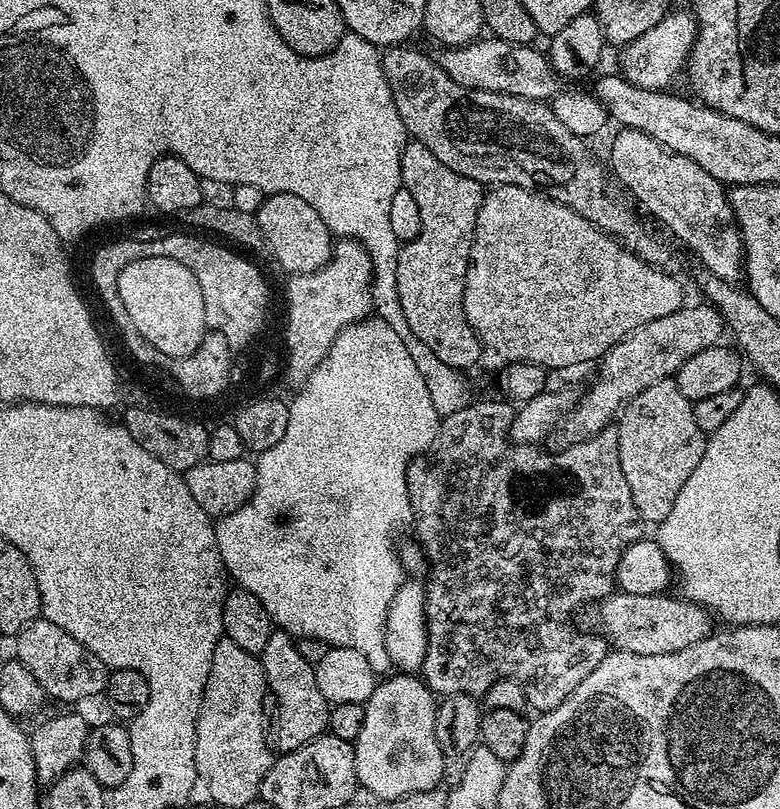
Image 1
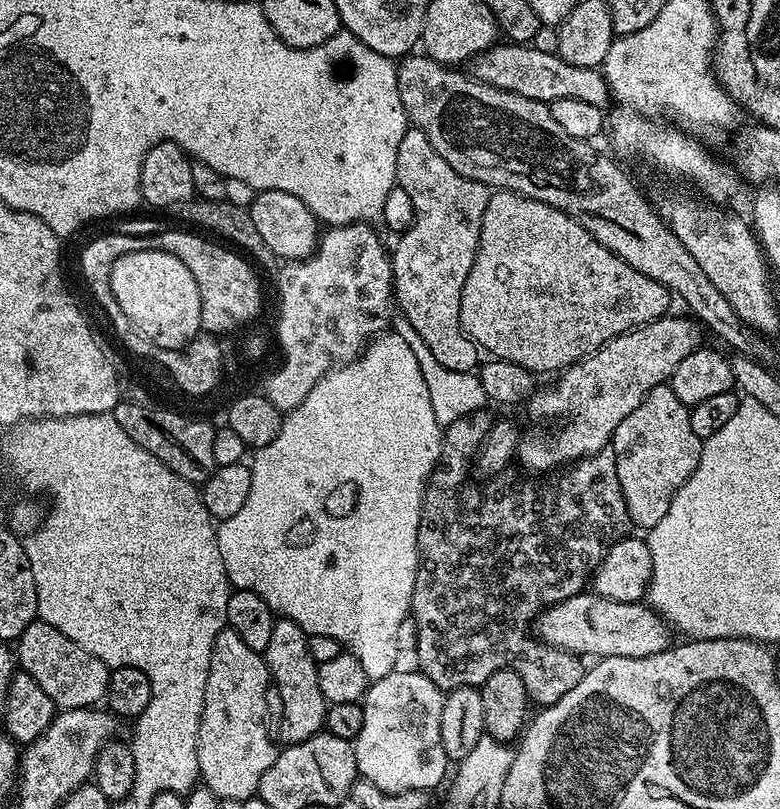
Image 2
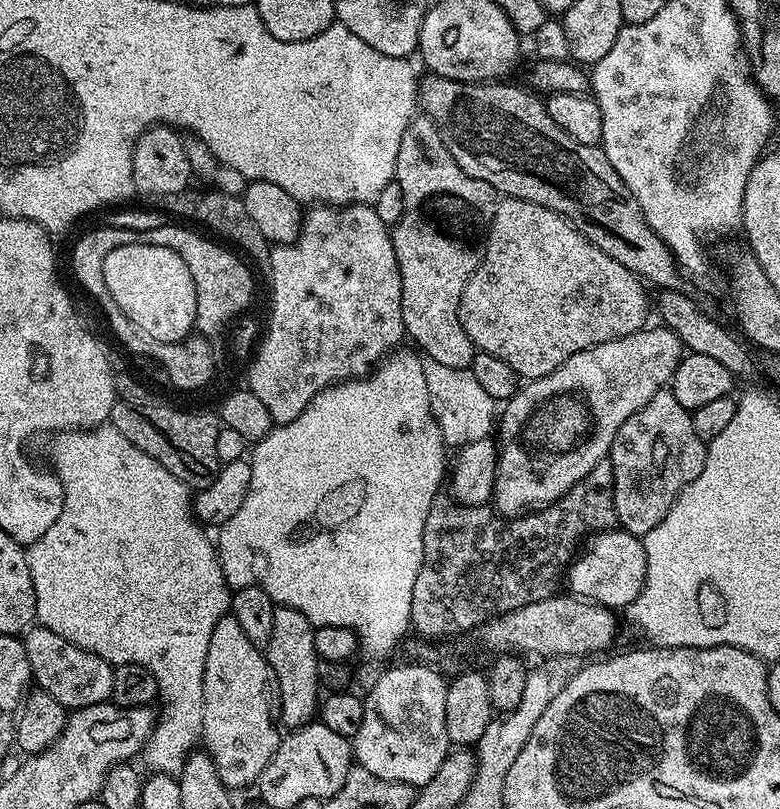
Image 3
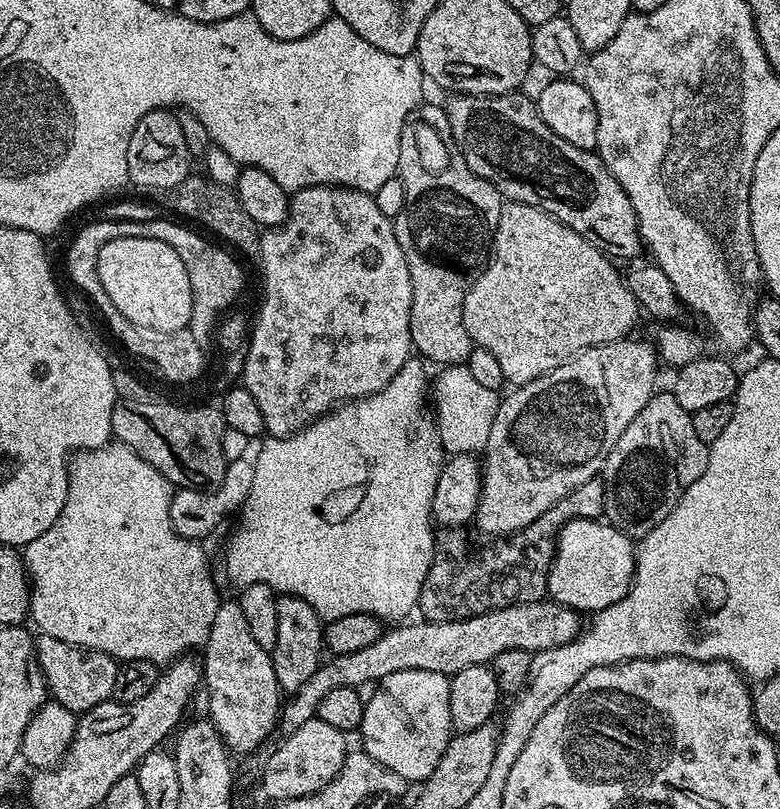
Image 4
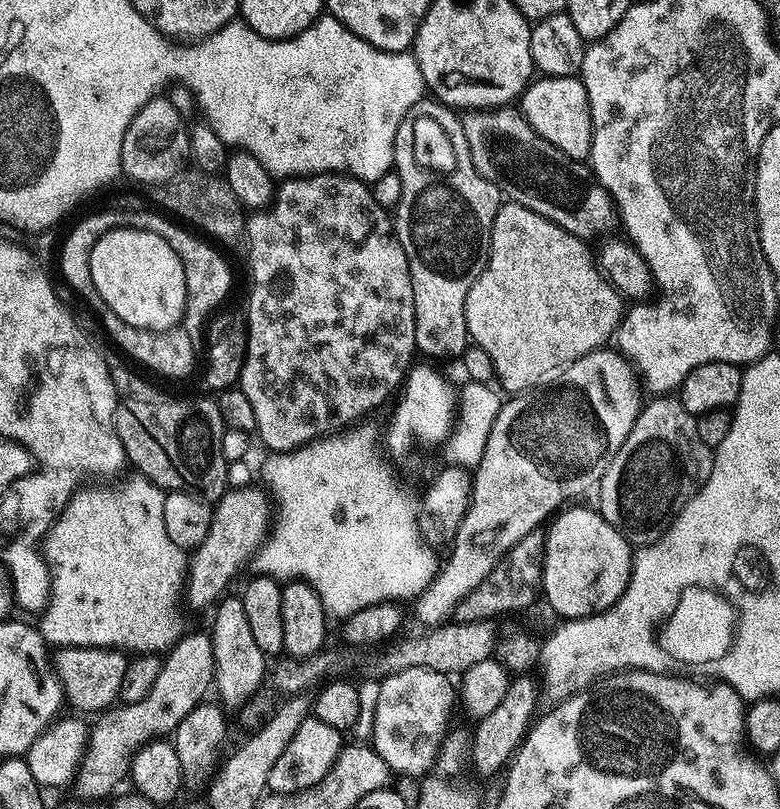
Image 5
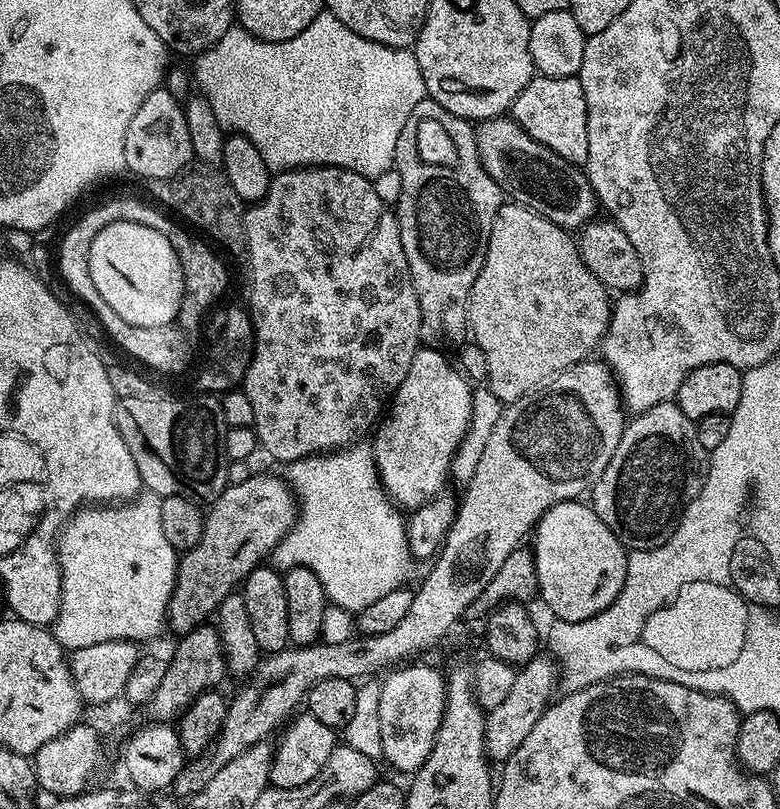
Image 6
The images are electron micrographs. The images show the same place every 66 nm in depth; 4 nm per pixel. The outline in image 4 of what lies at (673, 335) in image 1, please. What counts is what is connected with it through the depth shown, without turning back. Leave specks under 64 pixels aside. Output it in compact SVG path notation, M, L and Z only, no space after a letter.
M632 339L615 340L609 344L599 344L593 348L582 350L576 356L570 357L565 364L554 369L553 372L547 372L545 376L531 380L528 384L513 387L512 393L501 399L494 418L494 426L490 426L488 444L482 453L480 501L474 521L475 527L480 527L482 535L492 536L488 538L507 538L514 532L521 532L526 526L530 526L530 522L534 522L539 516L546 514L546 510L550 510L550 506L554 506L559 500L566 498L566 494L570 494L575 488L582 486L582 482L595 480L603 473L606 458L610 458L610 450L614 450L618 438L622 438L622 430L626 430L626 426L630 426L630 422L634 422L634 418L638 418L642 406L646 406L646 402L650 402L650 398L655 396L658 391L658 385L656 385L657 349L649 341L648 345L644 340Z

